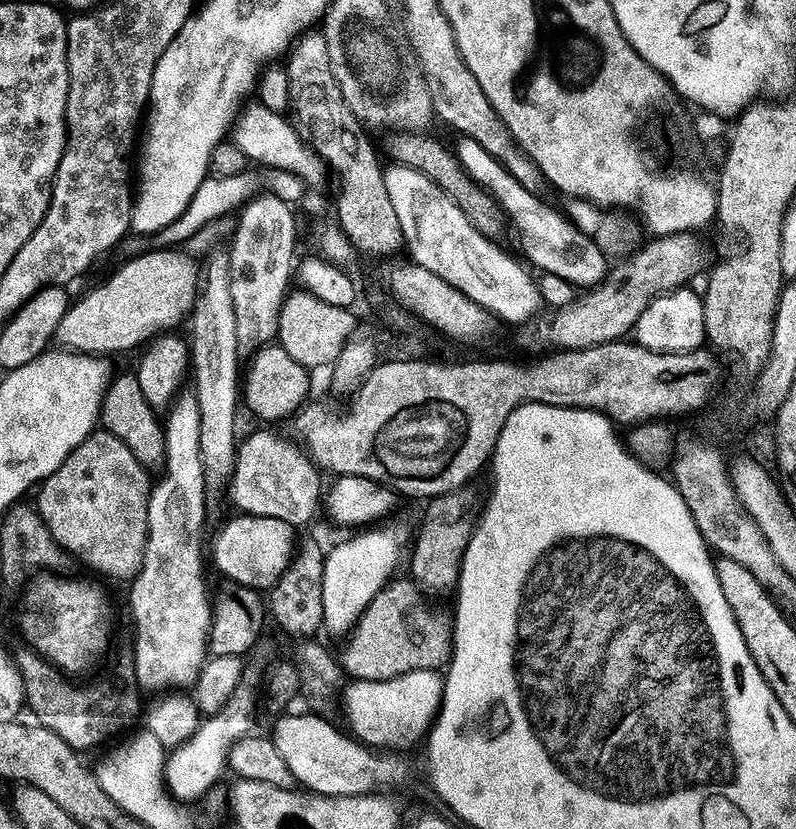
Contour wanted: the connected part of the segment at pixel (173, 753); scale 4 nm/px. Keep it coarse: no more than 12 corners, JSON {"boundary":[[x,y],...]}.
{"boundary":[[245,671],[226,706],[167,753],[180,802],[202,798],[249,731],[260,676]]}

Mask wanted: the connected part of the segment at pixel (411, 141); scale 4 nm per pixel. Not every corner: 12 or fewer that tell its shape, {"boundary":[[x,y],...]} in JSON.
{"boundary":[[407,130],[391,159],[426,174],[499,241],[506,217],[488,189],[470,179],[455,151]]}

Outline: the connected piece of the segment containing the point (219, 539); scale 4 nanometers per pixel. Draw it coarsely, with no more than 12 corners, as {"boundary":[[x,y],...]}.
{"boundary":[[236,514],[212,560],[226,579],[268,590],[297,543],[281,518]]}

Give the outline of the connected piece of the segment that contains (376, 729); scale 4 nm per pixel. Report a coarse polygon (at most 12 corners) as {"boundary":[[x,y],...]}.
{"boundary":[[419,668],[343,689],[349,731],[401,750],[435,720],[443,675]]}

